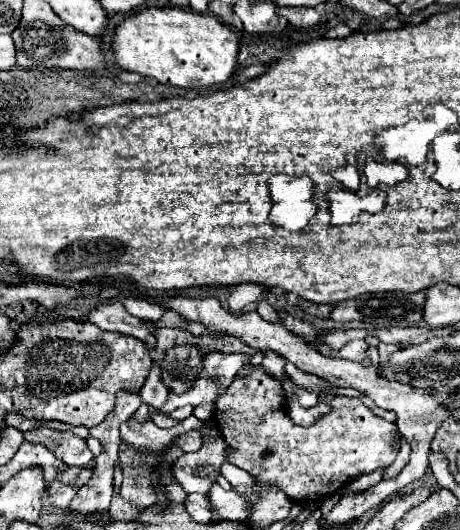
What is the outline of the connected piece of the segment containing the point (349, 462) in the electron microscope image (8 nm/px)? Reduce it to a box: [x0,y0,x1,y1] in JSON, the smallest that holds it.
[213,365,397,503]

